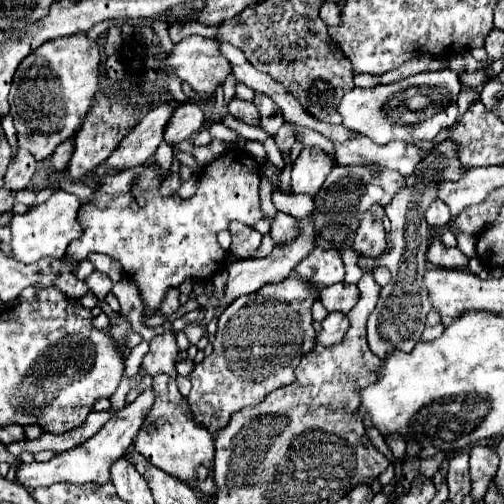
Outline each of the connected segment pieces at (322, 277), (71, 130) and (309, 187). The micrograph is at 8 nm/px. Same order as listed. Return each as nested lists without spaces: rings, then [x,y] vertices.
[[[315,247],[305,259],[301,259],[295,271],[305,279],[313,279],[323,285],[339,283],[343,281],[345,275],[341,255],[335,249],[323,249],[323,247]]]
[[[83,33],[53,39],[21,61],[13,77],[9,105],[19,145],[27,147],[37,161],[51,157],[59,143],[71,139],[79,131],[89,113],[91,99],[97,93],[99,61],[97,43],[89,41]]]
[[[303,147],[299,157],[293,163],[291,171],[291,191],[295,195],[309,195],[315,197],[321,189],[323,181],[327,179],[329,171],[333,169],[333,161],[325,155],[319,147]]]

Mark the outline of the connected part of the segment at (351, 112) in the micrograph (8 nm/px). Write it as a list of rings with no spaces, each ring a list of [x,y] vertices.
[[[425,71],[391,85],[377,85],[371,89],[355,87],[343,95],[339,103],[339,113],[343,117],[343,127],[367,135],[377,145],[385,145],[391,141],[413,143],[415,139],[431,141],[443,127],[455,123],[459,91],[461,81],[457,81],[455,71]]]

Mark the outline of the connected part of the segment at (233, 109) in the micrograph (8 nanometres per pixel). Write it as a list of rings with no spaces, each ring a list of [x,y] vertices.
[[[237,97],[229,103],[229,113],[231,113],[233,117],[241,119],[241,121],[247,123],[247,125],[253,125],[253,127],[259,127],[259,123],[261,123],[257,107],[255,107],[253,103],[241,101],[241,99],[237,99]]]

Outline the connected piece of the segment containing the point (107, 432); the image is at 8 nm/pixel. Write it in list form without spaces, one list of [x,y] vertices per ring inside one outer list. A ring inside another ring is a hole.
[[[145,389],[133,403],[125,405],[123,409],[119,409],[91,439],[87,439],[83,445],[77,445],[69,451],[63,451],[63,453],[57,453],[53,459],[45,461],[45,463],[21,463],[17,473],[15,473],[15,481],[19,481],[21,485],[25,487],[49,487],[53,483],[59,483],[59,481],[69,481],[69,483],[75,483],[75,485],[83,485],[83,483],[109,483],[109,467],[113,463],[113,459],[121,457],[127,447],[133,443],[135,435],[139,433],[143,421],[147,419],[149,411],[153,409],[153,403],[155,403],[155,395],[153,395],[153,389]]]

